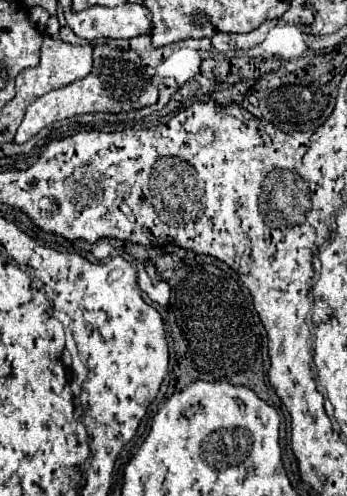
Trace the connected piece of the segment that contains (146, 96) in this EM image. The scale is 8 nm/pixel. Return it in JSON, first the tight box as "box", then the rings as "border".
{"box":[16,45,158,143],"border":[[[96,45],[94,47],[94,67],[92,71],[80,79],[74,81],[66,87],[54,89],[36,101],[30,103],[24,121],[18,127],[16,133],[16,143],[24,143],[30,137],[34,137],[40,129],[46,125],[72,117],[72,115],[84,115],[84,113],[120,113],[120,111],[134,111],[142,109],[146,105],[152,105],[158,101],[158,89],[152,87],[150,77],[146,75],[146,67],[138,53],[132,49],[112,49],[108,45]]]}

